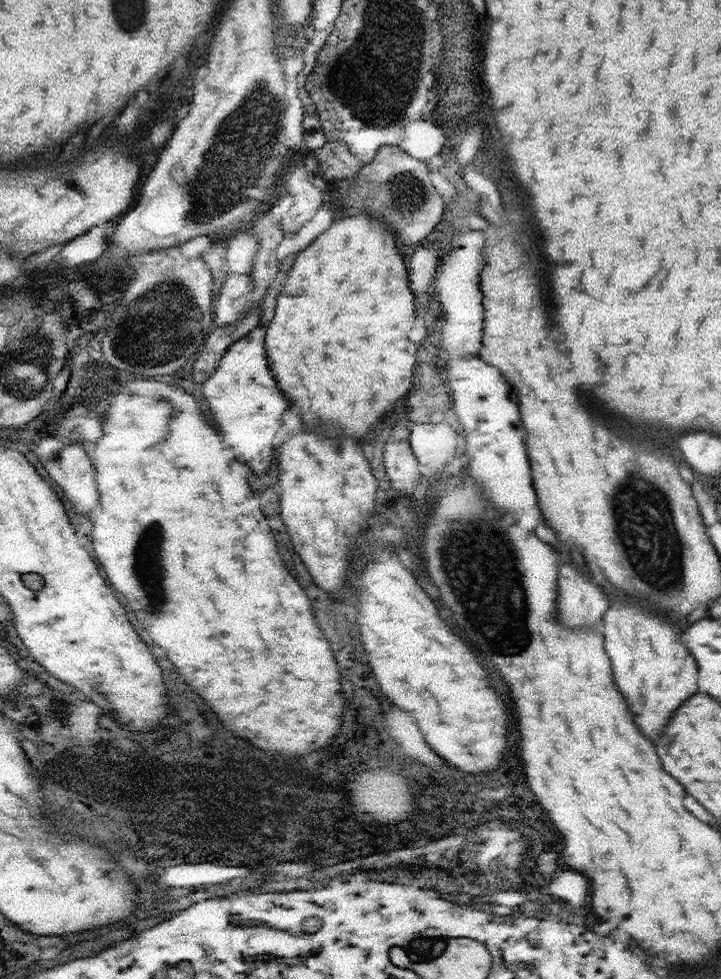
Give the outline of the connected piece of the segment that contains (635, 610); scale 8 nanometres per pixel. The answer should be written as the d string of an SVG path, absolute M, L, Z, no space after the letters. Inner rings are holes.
M621 598L603 614L599 630L605 636L603 646L611 658L615 686L627 700L633 722L647 738L659 738L675 708L697 690L697 666L689 650L679 642L679 628L663 614L643 610L637 600Z

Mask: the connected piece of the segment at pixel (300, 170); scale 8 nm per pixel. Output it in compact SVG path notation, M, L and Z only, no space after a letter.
M299 162L287 176L287 182L285 182L285 188L287 188L287 194L293 196L293 204L291 208L287 210L287 214L281 218L281 232L287 236L287 234L295 234L305 222L309 222L315 212L319 210L319 206L323 204L323 194L313 188L313 172L309 172L305 168L303 162Z

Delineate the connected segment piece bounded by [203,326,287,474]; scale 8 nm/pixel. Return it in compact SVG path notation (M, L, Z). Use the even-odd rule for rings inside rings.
M257 326L247 336L239 338L239 342L233 342L215 366L215 374L203 382L203 396L207 398L213 422L217 422L219 430L223 428L223 438L229 440L239 462L247 462L255 474L263 474L271 464L271 440L281 426L281 414L287 408L287 400L269 370L265 334L267 326Z

